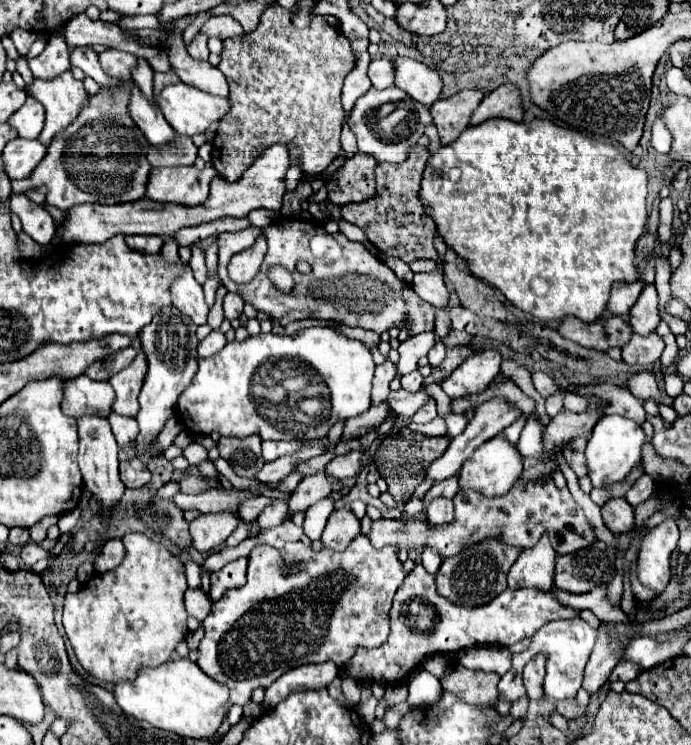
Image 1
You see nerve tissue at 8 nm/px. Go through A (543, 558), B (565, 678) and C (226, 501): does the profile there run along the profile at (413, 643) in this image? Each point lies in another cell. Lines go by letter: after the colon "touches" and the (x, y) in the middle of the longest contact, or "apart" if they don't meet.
A: touches (530, 587)
B: touches (553, 620)
C: apart

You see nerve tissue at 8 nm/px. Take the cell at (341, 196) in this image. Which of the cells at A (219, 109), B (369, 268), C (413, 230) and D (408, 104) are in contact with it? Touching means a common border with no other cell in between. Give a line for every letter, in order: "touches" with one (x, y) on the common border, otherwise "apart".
A: apart
B: apart
C: touches (370, 197)
D: touches (369, 155)

